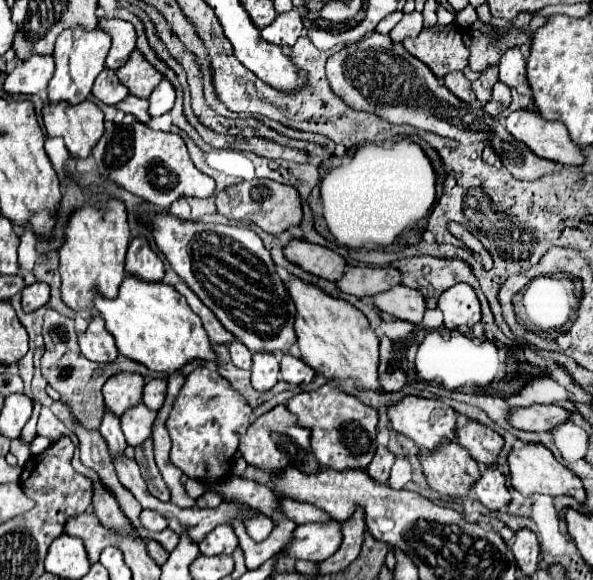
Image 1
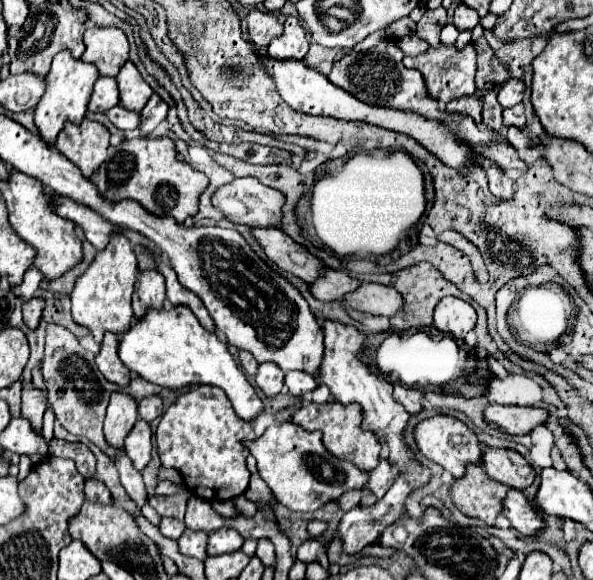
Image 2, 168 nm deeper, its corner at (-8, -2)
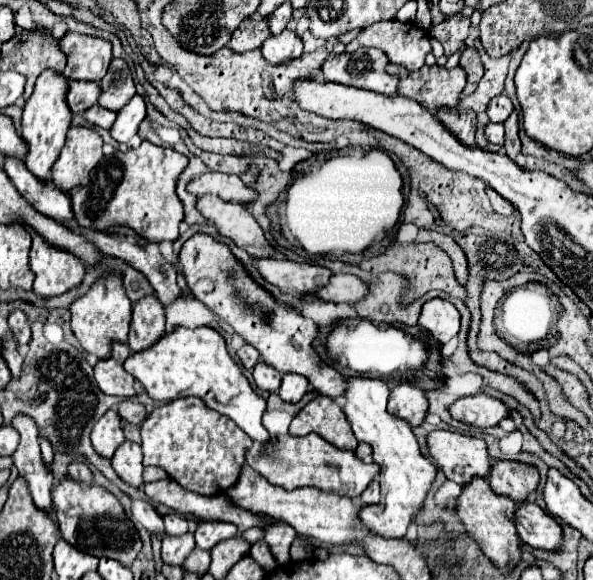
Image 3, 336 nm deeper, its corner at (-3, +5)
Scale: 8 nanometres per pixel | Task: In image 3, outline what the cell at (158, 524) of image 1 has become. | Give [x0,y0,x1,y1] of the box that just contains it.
[164,515,188,535]

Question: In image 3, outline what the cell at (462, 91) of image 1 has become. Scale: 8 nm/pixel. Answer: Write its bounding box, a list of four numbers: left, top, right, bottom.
[438,109,476,147]

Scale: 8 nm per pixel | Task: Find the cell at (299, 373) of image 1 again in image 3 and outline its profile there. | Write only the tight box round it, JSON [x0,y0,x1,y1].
[278,373,308,403]

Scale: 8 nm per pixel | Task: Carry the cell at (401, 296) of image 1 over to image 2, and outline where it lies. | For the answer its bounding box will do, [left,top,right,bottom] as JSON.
[345,284,405,316]

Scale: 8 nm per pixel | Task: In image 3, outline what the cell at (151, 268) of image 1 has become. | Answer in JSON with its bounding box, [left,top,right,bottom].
[128,297,166,353]

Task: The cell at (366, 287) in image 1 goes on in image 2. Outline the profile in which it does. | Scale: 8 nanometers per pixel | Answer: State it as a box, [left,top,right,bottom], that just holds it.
[311,270,363,302]

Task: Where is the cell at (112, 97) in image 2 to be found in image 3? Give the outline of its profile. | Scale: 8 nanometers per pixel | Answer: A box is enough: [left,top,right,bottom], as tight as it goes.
[66,81,98,113]

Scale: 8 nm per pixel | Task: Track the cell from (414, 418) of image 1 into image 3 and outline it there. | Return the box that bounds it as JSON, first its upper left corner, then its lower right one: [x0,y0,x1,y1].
[428,431,490,487]

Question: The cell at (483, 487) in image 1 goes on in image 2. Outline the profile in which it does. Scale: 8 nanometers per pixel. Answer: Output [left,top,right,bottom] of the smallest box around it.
[503,488,545,536]

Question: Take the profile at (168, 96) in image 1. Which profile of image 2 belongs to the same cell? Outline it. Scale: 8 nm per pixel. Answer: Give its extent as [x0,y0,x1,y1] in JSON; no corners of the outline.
[139,94,169,136]

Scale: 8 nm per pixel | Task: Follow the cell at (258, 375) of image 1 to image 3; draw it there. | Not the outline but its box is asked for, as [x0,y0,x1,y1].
[254,361,282,391]

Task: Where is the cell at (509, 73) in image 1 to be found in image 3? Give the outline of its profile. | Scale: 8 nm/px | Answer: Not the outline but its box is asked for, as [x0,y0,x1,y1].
[486,95,514,123]

